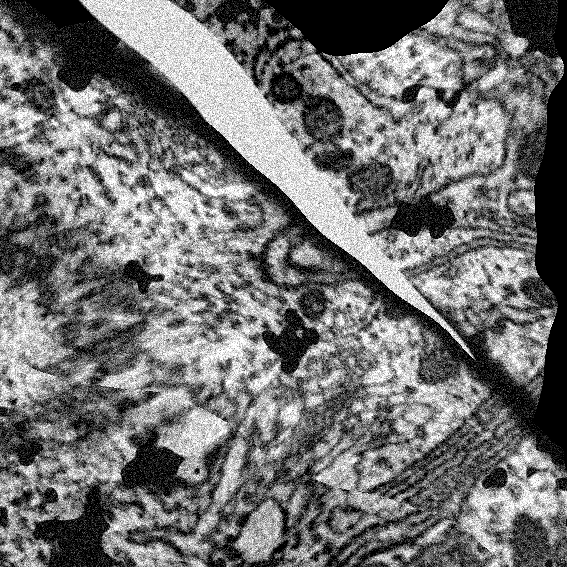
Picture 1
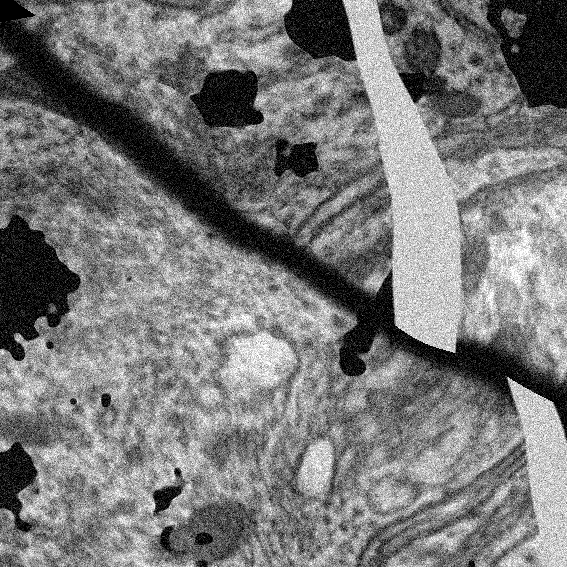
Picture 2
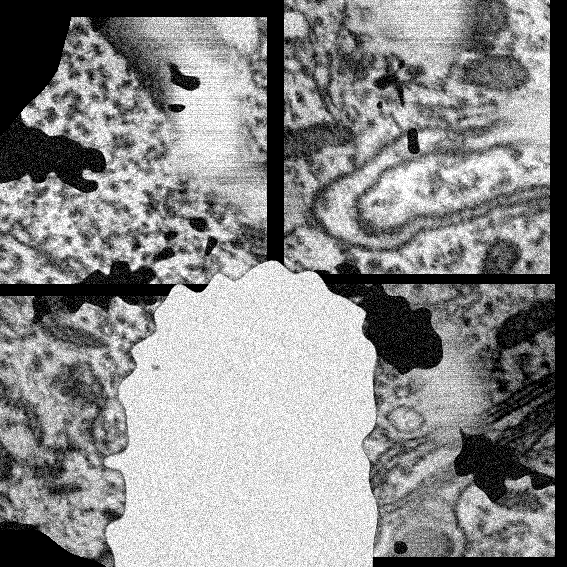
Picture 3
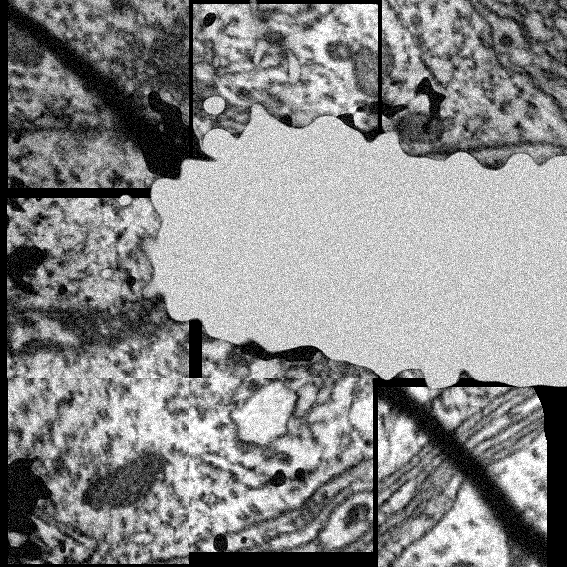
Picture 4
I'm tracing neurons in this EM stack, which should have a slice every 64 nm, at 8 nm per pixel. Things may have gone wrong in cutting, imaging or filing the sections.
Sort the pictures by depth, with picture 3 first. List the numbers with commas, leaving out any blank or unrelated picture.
3, 2, 1, 4

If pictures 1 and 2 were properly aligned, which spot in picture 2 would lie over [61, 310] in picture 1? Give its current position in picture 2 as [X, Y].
[191, 256]

